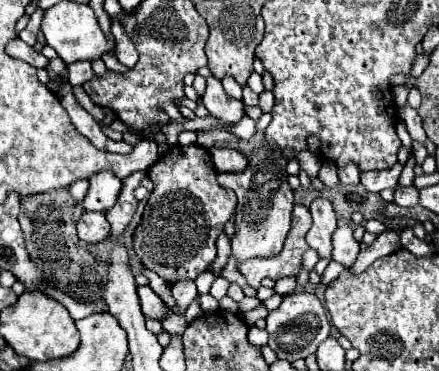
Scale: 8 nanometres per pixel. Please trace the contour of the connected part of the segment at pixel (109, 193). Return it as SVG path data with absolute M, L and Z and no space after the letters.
M101 171L89 179L89 191L81 201L83 211L99 211L107 213L115 201L117 193L121 193L121 181L113 175L113 171Z

